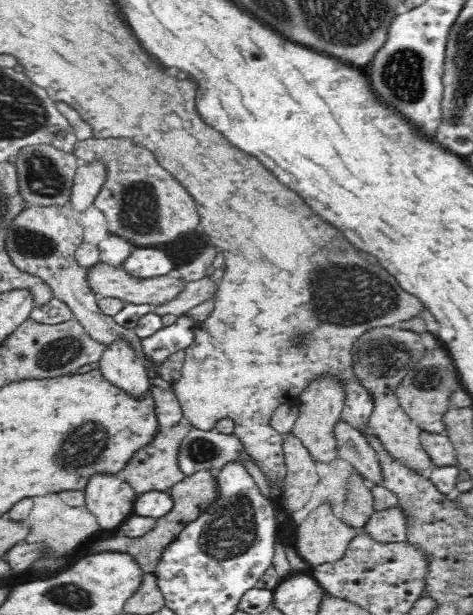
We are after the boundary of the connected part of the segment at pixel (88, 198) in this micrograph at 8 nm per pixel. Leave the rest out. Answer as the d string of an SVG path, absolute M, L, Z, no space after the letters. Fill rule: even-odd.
M96 159L76 168L70 205L74 206L74 210L82 212L94 205L96 197L104 189L107 167L103 161Z

